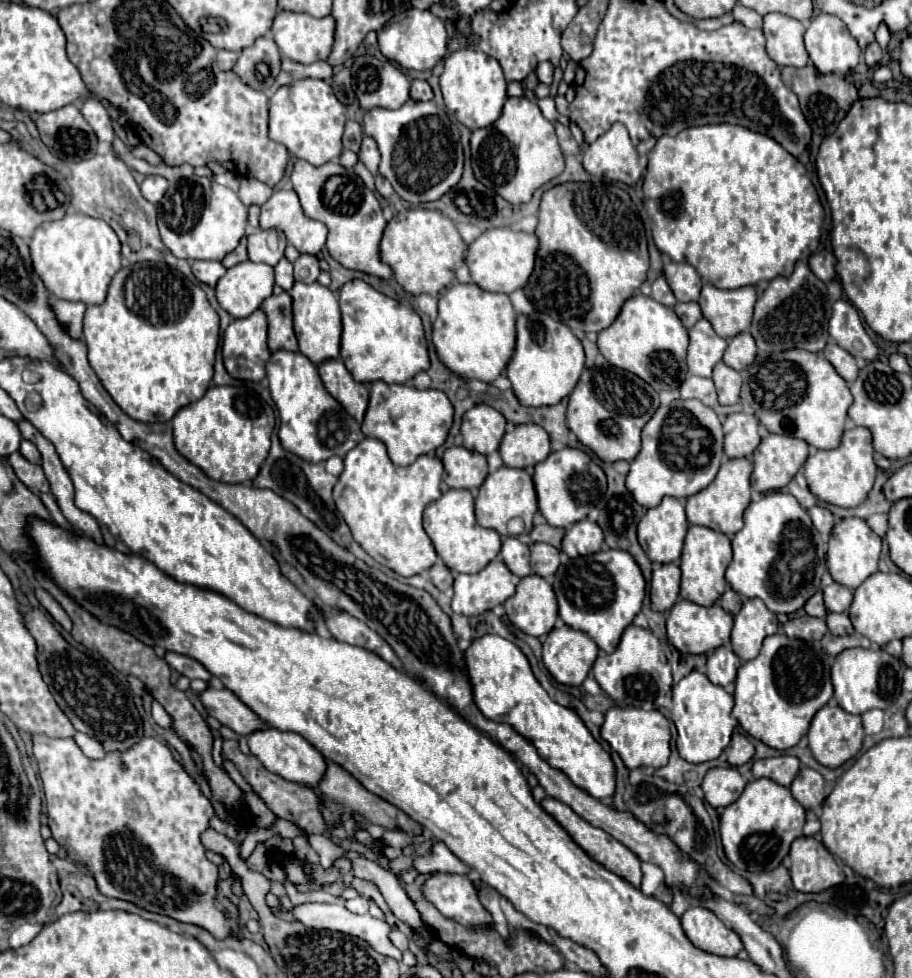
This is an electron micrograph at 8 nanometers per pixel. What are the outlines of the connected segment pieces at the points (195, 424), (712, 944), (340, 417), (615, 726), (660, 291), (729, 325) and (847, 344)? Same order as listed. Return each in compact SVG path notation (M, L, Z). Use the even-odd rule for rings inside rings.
M211 386L203 398L193 404L183 406L173 416L173 438L175 448L197 468L201 468L209 478L225 482L225 484L243 484L251 482L259 472L259 466L267 458L267 450L271 446L271 432L275 428L275 412L273 408L251 388L245 386Z
M691 904L689 910L681 916L681 924L687 938L703 952L717 956L737 956L743 948L741 938L703 906Z
M273 352L267 362L267 378L271 398L279 410L281 420L279 440L287 452L307 462L323 462L335 454L345 456L359 444L363 438L359 422L355 422L343 410L343 406L323 388L317 366L301 352Z
M615 706L605 714L605 722L601 726L603 740L621 756L623 764L627 768L639 768L639 766L651 766L651 768L663 768L669 760L669 742L671 742L671 730L669 720L659 710L641 710L641 708L621 708Z
M659 276L651 286L653 286L653 292L651 292L651 298L653 300L657 300L657 302L661 302L665 306L673 306L677 302L675 296L671 294L671 288L667 286L667 282L665 282L663 276Z
M711 284L701 288L699 306L703 318L707 318L713 330L721 338L733 338L735 334L749 328L753 306L757 292L753 286L735 288L735 290L719 290Z
M837 300L833 304L833 314L829 320L829 336L849 354L863 360L877 358L877 346L863 328L861 316L855 306L847 300Z

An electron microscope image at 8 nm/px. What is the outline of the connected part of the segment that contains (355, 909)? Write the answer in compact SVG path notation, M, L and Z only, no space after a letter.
M359 896L359 898L355 898L355 900L347 900L345 906L347 906L347 910L351 910L353 914L367 914L369 900L363 898L363 896Z

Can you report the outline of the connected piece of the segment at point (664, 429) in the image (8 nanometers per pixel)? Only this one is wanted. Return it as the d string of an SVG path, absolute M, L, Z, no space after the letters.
M673 400L667 406L659 406L653 418L645 424L643 436L641 436L641 450L631 462L629 474L627 474L627 490L633 494L635 502L639 502L643 508L657 506L663 496L673 498L689 498L697 494L699 490L707 488L721 464L723 458L723 430L717 414L703 406L699 400Z

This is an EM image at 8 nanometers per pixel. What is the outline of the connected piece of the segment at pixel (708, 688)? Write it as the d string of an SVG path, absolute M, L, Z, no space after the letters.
M691 672L673 686L673 708L671 718L677 726L677 750L679 756L691 764L701 764L707 760L719 758L731 740L731 732L737 726L737 720L731 716L733 696L727 694L721 686L715 686L705 674Z

